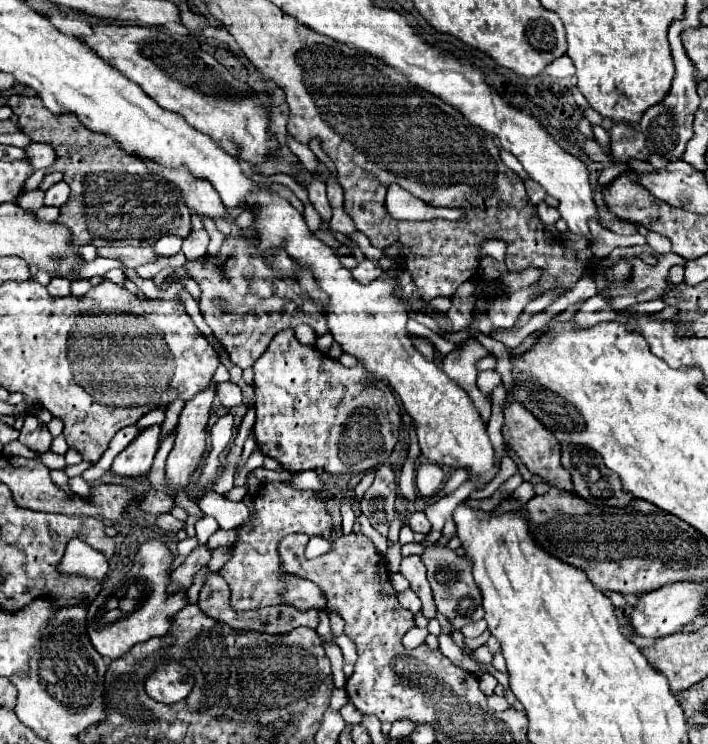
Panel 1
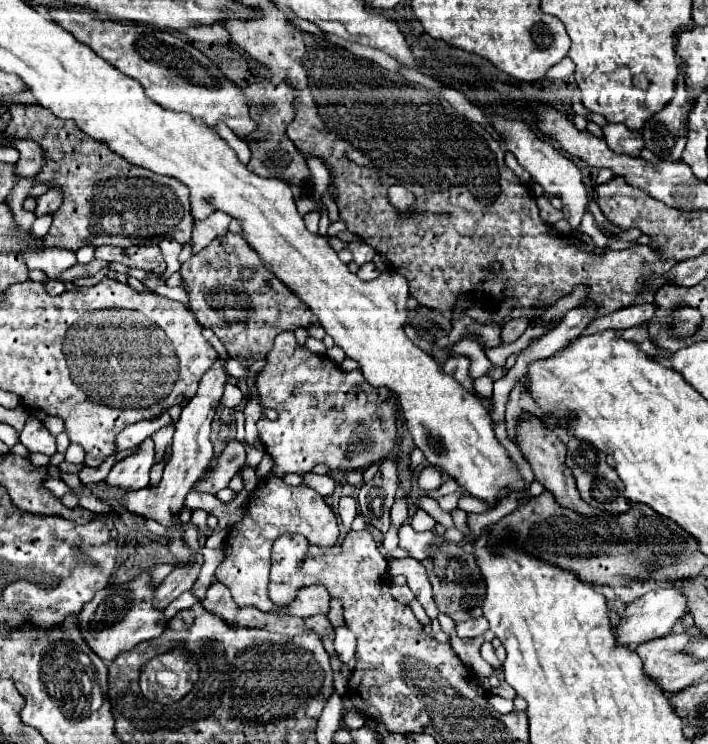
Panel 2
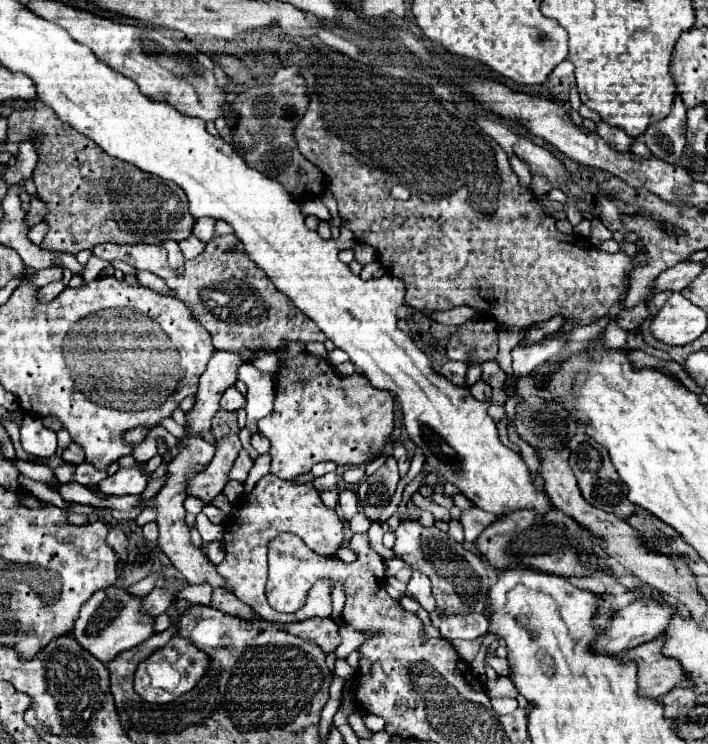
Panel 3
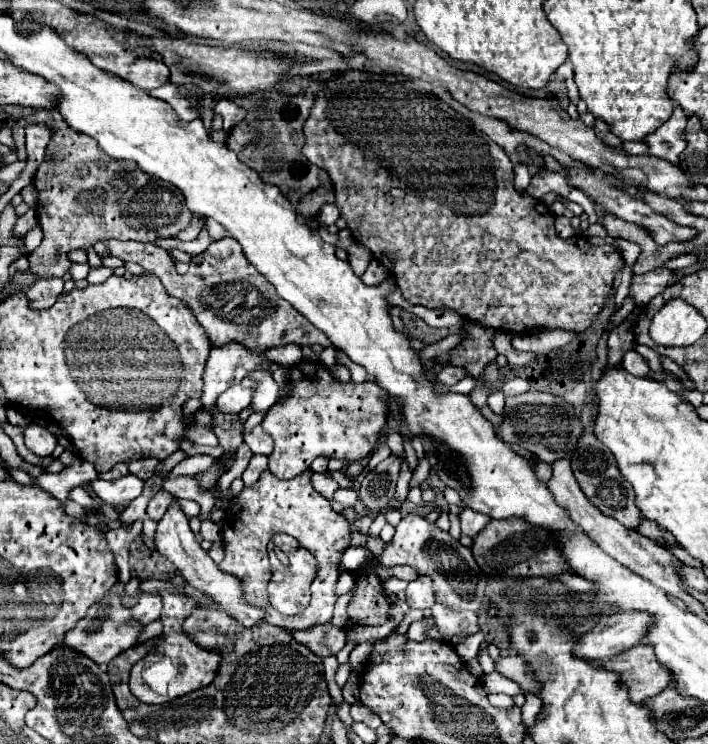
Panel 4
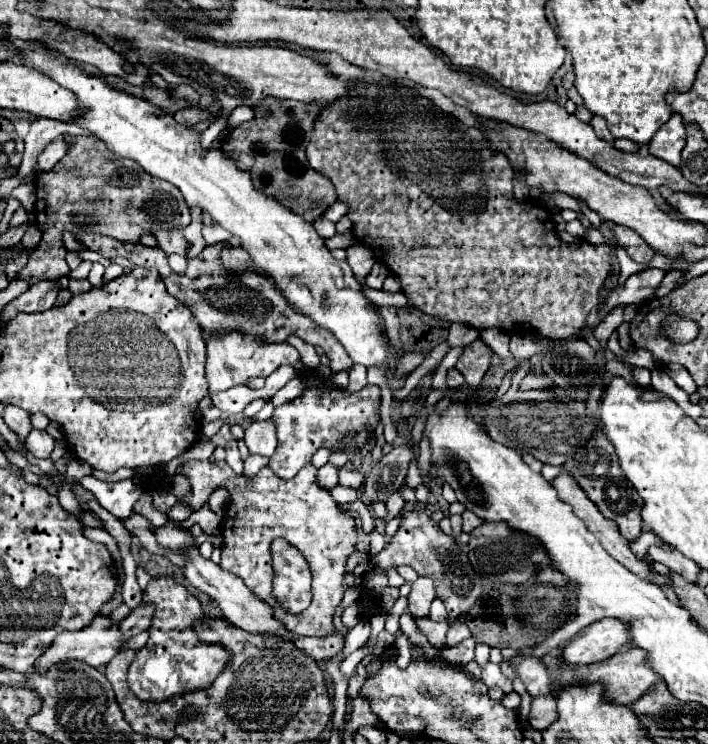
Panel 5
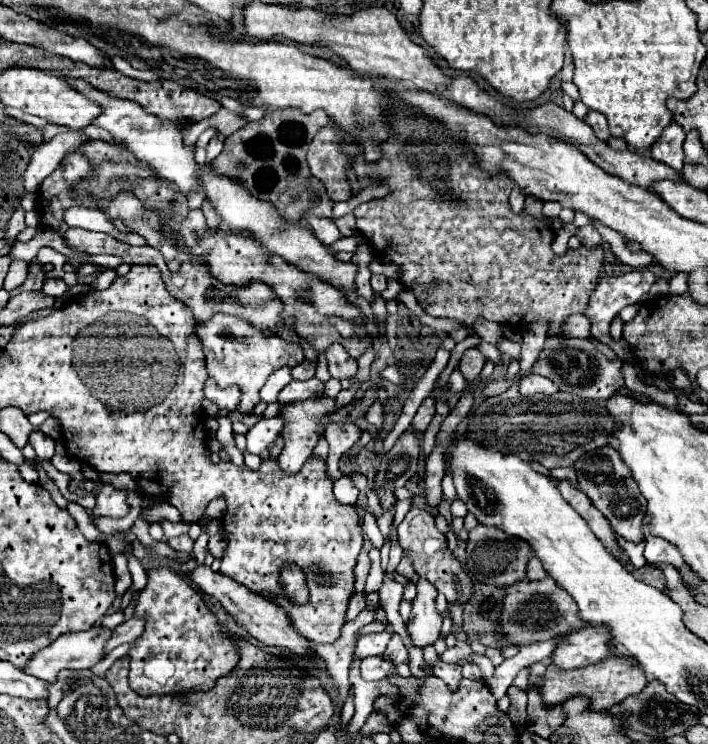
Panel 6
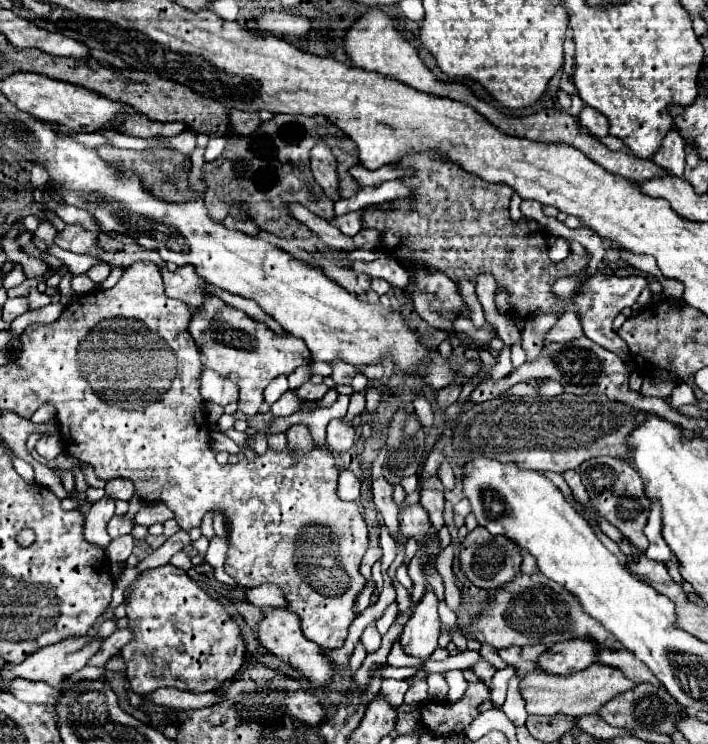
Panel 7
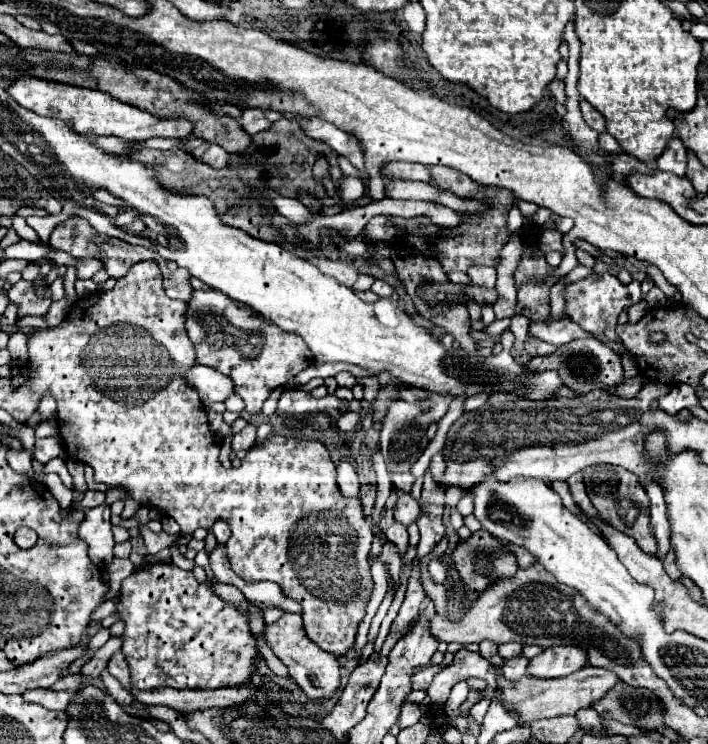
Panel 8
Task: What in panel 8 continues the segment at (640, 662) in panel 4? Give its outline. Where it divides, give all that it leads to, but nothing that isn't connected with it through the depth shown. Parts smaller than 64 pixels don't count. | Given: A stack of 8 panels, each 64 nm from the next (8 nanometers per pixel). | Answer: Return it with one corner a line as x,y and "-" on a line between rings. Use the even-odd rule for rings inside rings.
586,666
578,670
576,674
564,676
564,678
532,678
532,676
522,676
518,682
508,682
502,672
496,668
498,674
498,688
502,688
504,694
504,706
514,706
522,722
532,722
540,718
554,718
554,716
574,716
580,708
592,708
594,702
604,698
618,682
622,682
612,670
598,668
598,666

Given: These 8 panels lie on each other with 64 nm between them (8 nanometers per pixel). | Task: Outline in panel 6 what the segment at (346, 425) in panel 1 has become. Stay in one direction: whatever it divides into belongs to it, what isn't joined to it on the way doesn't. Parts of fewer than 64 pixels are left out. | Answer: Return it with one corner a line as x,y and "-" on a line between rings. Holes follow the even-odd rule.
368,388
364,398
360,400
352,400
350,404
338,408
334,398
326,398
326,396
318,396
318,398
308,398
302,402
292,402
286,404
282,408
282,412
278,414
278,418
284,420
284,428
280,432
280,436
284,438
284,448
280,452
280,456
276,458
278,466
286,472
286,474
296,474
296,470
302,468
302,464
312,456
312,450
316,448
318,440
324,436
324,428
330,422
358,422
366,418
368,408
372,406
372,402
376,400
376,388

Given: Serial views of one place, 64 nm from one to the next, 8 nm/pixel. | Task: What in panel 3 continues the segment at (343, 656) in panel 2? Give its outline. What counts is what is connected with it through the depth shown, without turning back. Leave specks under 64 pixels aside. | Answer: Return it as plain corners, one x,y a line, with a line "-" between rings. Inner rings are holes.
340,622
340,644
336,648
336,656
348,658
348,654
358,650
360,642
364,642
364,634
360,634
358,630
352,630
352,626

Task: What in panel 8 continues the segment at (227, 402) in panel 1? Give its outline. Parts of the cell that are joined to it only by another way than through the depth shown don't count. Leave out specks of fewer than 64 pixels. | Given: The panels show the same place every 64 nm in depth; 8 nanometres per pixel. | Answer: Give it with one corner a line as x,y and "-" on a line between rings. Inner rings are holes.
200,364
192,366
192,370
186,374
186,380
190,386
198,390
204,406
210,406
214,402
226,402
226,398
236,392
228,376
208,366
200,366

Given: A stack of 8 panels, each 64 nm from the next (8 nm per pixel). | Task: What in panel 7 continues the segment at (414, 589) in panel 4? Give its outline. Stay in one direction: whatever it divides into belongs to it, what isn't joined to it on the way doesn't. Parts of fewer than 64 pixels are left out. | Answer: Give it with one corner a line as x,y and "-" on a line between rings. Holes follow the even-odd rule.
426,584
422,600
414,606
410,620
404,624
400,642
404,650
420,660
426,660
438,646
440,636
440,618
438,618
438,598
432,586

